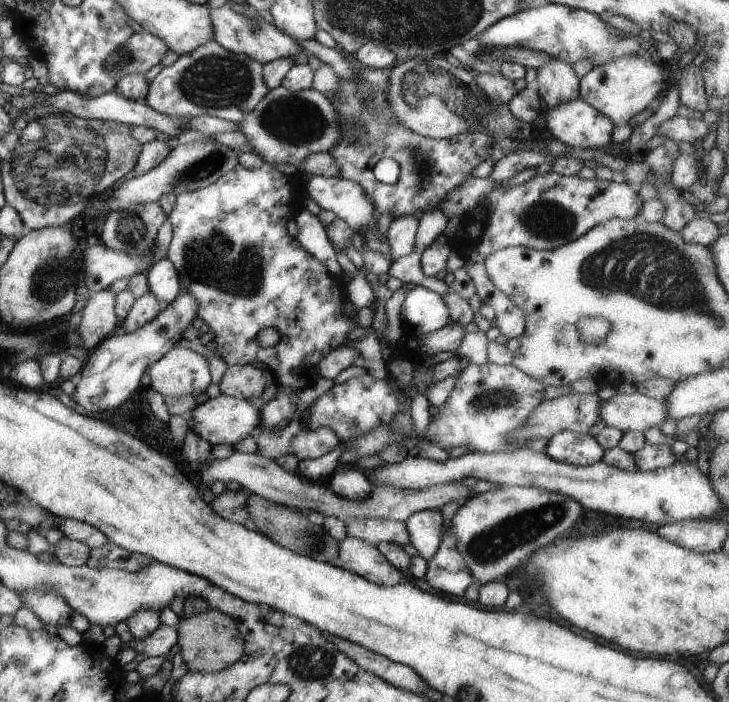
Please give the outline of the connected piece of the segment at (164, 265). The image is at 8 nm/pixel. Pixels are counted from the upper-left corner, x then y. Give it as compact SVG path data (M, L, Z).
M167 257L152 265L147 280L149 292L166 304L170 304L182 291L178 270Z

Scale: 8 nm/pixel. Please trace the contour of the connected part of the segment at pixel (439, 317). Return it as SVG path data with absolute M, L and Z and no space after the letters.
M421 285L409 290L402 304L401 322L412 327L415 338L441 330L450 320L442 295Z

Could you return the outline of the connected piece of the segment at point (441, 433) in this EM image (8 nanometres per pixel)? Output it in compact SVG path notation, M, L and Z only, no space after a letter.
M470 363L456 378L456 386L450 392L448 400L440 406L440 410L436 414L431 415L430 422L421 436L430 444L438 446L446 452L466 445L470 446L470 448L466 448L467 453L494 454L494 452L514 452L518 448L530 448L534 452L544 453L548 446L548 438L518 436L518 430L522 428L522 422L526 422L526 418L530 418L532 410L536 410L542 404L545 389L546 386L540 380L532 378L530 374L522 372L520 368L516 368L512 364Z

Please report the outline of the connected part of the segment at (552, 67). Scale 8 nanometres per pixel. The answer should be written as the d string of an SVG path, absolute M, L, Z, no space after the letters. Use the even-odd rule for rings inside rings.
M554 57L538 68L535 88L546 109L580 98L580 78L573 65Z

